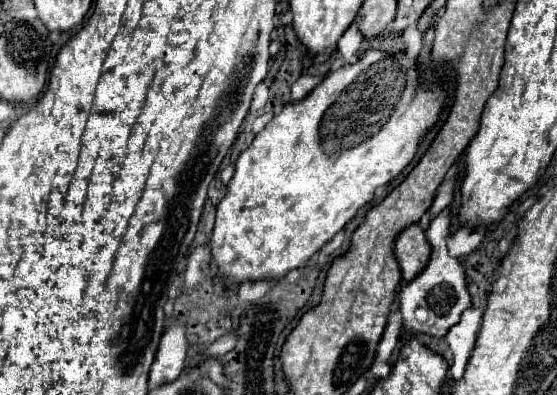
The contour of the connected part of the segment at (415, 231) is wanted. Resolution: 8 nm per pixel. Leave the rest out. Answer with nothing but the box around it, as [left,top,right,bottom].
[396,225,432,281]

